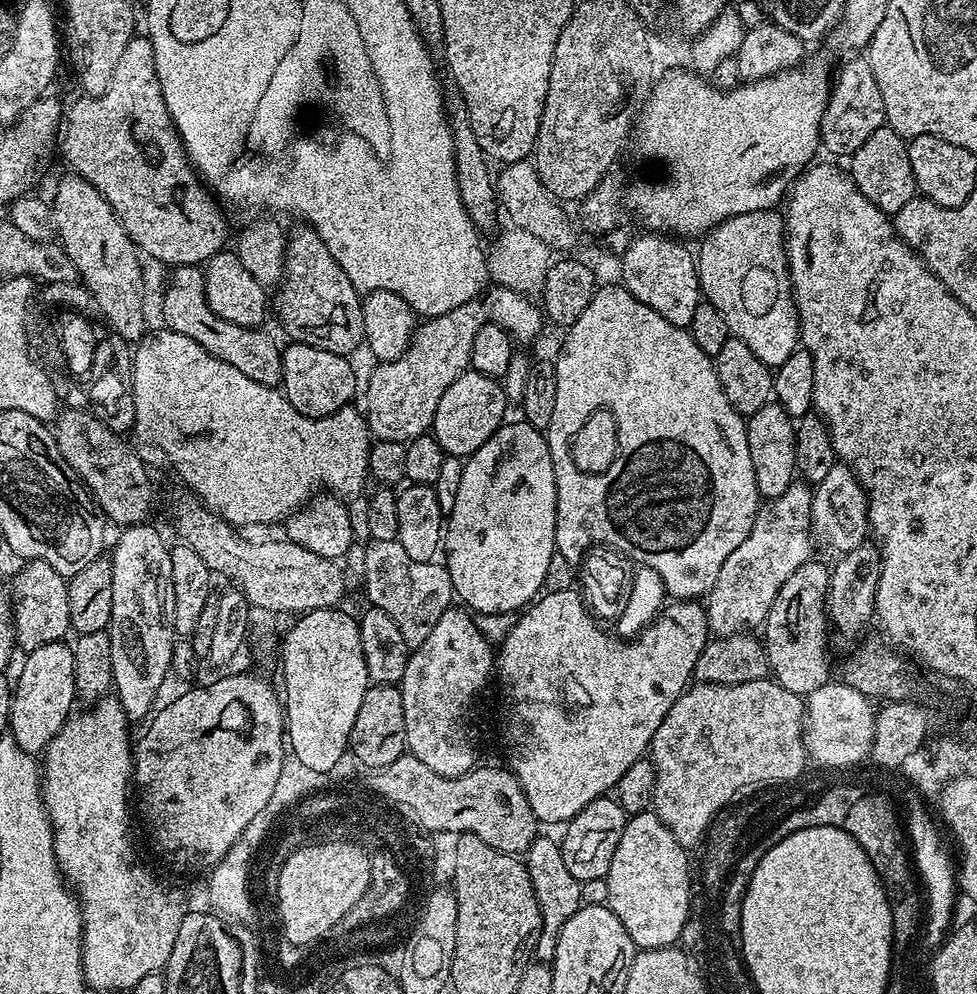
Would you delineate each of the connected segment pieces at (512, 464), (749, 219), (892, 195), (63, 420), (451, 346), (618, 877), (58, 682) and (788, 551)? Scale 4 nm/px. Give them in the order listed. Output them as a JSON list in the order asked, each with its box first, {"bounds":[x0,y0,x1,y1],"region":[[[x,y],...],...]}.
[{"bounds":[442,422,556,616],"region":[[[505,422],[478,450],[473,456],[464,460],[462,470],[462,483],[458,486],[458,499],[454,502],[454,510],[447,513],[446,531],[442,537],[442,548],[448,551],[446,567],[453,582],[453,590],[457,597],[465,600],[473,613],[485,616],[486,614],[502,614],[503,612],[519,613],[521,609],[532,603],[541,595],[546,578],[546,570],[550,567],[550,558],[556,553],[556,483],[554,482],[554,462],[550,462],[550,450],[545,433],[538,428],[532,428],[527,422],[511,424]]]},{"bounds":[695,210,800,369],"region":[[[754,210],[738,214],[722,222],[699,241],[700,253],[695,253],[696,273],[700,279],[700,295],[726,322],[735,339],[746,342],[746,347],[767,368],[777,369],[800,344],[800,319],[796,313],[796,299],[792,297],[792,280],[788,277],[786,251],[786,220],[776,210]]]},{"bounds":[850,127,917,214],"region":[[[883,127],[874,130],[862,146],[850,158],[850,175],[852,180],[878,206],[878,210],[895,214],[910,202],[912,197],[917,195],[916,183],[914,182],[914,169],[910,167],[910,154],[908,153],[908,140],[899,136],[893,128]]]},{"bounds":[54,407,156,526],"region":[[[74,407],[67,411],[61,411],[54,421],[56,445],[76,472],[77,480],[88,489],[97,509],[119,526],[145,523],[156,500],[148,465],[140,461],[135,447],[121,433],[111,432],[91,411]]]},{"bounds":[362,286,546,445],"region":[[[492,286],[483,294],[470,300],[454,310],[447,310],[446,314],[425,319],[412,333],[412,340],[408,343],[408,349],[397,360],[386,360],[377,363],[376,369],[368,376],[368,389],[364,392],[364,404],[362,411],[368,421],[369,433],[376,440],[386,442],[398,442],[407,445],[417,440],[431,429],[434,422],[434,414],[438,410],[438,402],[442,402],[442,394],[450,390],[450,386],[462,375],[469,371],[472,359],[470,350],[474,350],[474,338],[478,330],[487,324],[497,324],[502,330],[506,330],[517,345],[528,344],[540,332],[540,327],[545,327],[546,321],[540,313],[539,303],[527,300],[529,298],[523,291],[515,288],[503,288]]]},{"bounds":[606,810,687,949],"region":[[[649,810],[629,815],[622,830],[622,838],[618,842],[618,850],[614,850],[614,862],[610,862],[606,877],[610,886],[610,898],[606,906],[616,915],[618,922],[626,926],[626,934],[630,934],[637,949],[668,948],[673,937],[679,938],[687,920],[684,914],[687,904],[687,876],[684,856],[681,856],[680,848],[676,847],[676,841],[676,838],[668,835],[666,826],[655,812]]]},{"bounds":[8,642,78,754],"region":[[[57,642],[38,646],[23,658],[24,665],[20,668],[20,677],[14,680],[12,704],[8,707],[8,726],[14,742],[22,750],[40,754],[73,715],[72,703],[78,700],[74,654],[67,643]]]},{"bounds":[706,482,813,637],"region":[[[793,482],[778,498],[761,503],[756,509],[754,526],[746,542],[722,562],[718,578],[706,597],[708,630],[713,637],[738,636],[763,625],[778,590],[798,566],[813,559],[812,488],[804,482]]]}]

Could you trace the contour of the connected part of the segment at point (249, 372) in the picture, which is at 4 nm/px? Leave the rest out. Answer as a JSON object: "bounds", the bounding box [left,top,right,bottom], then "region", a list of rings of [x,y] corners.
{"bounds":[162,267,281,388],"region":[[[177,267],[175,271],[171,273],[170,279],[166,284],[166,291],[163,293],[162,297],[163,307],[166,309],[167,315],[166,324],[172,331],[178,334],[186,334],[186,338],[194,338],[194,342],[198,342],[202,346],[202,350],[214,354],[214,358],[218,358],[222,362],[230,362],[230,366],[234,366],[234,370],[242,370],[242,374],[246,374],[246,378],[254,378],[254,382],[258,382],[262,386],[274,388],[281,383],[281,345],[276,345],[275,342],[264,333],[264,330],[243,328],[242,326],[231,324],[222,318],[218,318],[218,314],[214,314],[214,310],[210,310],[210,306],[206,302],[206,294],[204,293],[204,273],[199,267]]]}

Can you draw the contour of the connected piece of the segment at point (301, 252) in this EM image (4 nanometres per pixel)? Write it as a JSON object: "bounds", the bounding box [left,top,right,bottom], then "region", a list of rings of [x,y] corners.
{"bounds":[274,226,364,357],"region":[[[301,226],[296,233],[289,235],[286,240],[284,253],[284,279],[279,285],[274,296],[274,316],[280,319],[284,332],[289,341],[298,344],[318,346],[318,350],[330,350],[330,354],[351,357],[356,347],[364,344],[364,319],[362,318],[361,293],[346,278],[346,270],[338,266],[326,243],[318,236],[315,230],[309,226]]]}

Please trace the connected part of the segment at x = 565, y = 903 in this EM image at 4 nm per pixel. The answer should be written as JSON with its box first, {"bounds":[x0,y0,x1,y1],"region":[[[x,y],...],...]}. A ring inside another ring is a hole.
{"bounds":[526,834,580,962],"region":[[[544,834],[537,835],[536,841],[528,847],[526,863],[530,882],[534,886],[534,894],[538,898],[538,906],[542,914],[542,926],[536,936],[534,956],[537,961],[550,962],[558,946],[558,934],[562,934],[562,926],[570,922],[570,918],[580,907],[580,881],[570,874],[566,861],[562,859],[562,850],[559,843]]]}

